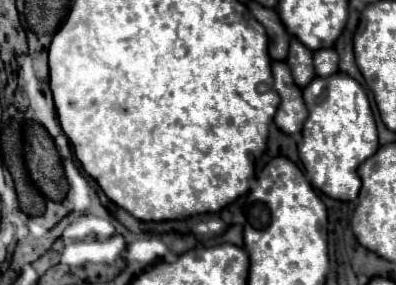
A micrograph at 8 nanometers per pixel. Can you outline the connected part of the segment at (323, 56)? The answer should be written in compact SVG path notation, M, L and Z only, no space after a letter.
M320 49L314 53L314 67L318 77L328 77L338 71L338 53L334 49Z

